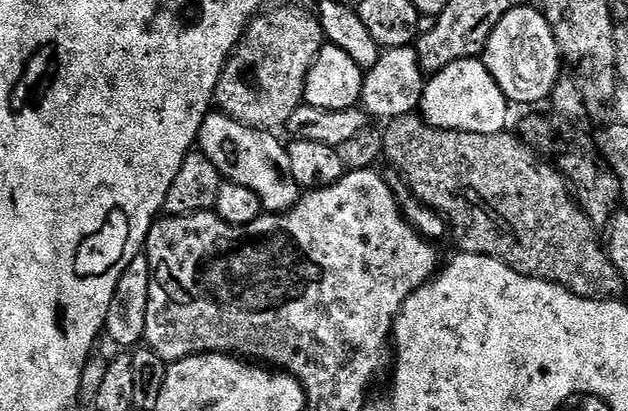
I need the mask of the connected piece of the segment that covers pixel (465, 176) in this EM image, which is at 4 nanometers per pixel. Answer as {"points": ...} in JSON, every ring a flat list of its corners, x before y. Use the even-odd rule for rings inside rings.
{"points":[[419,114,402,116,391,120,387,124,384,131,384,159,387,162,392,162,402,174,408,178,408,183,412,186,412,191,425,203,428,207,433,207,436,211,441,211,446,218,452,222,452,231,456,234,456,243,461,252,470,255,489,255,495,259,503,259,509,267,520,271,524,275,532,275,536,279,549,279,551,283,560,283,564,287,569,287,570,290,583,296,584,299,601,298,600,291,600,255,602,259,602,251,596,247,552,247,555,243,564,243,567,239,572,239,576,235,576,219,581,218,579,207,576,206,576,200,570,194,568,180,560,174,555,166,552,167,544,159,539,159,533,148,519,134,513,133,508,135,507,130,499,131,498,133,466,133,465,131,451,131,450,129,440,129,434,125,425,122],[540,183,549,183,556,192,553,195,547,195,546,192,540,191]]}

